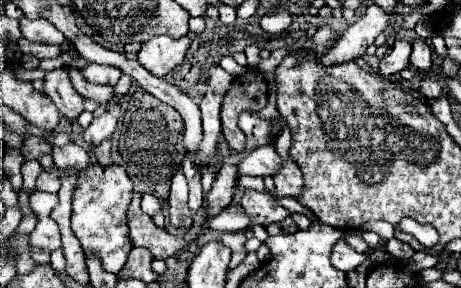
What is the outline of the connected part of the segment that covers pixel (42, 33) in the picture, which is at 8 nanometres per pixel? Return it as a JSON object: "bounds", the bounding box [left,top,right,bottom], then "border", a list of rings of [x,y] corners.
{"bounds":[19,18,65,44],"border":[[[21,18],[19,20],[19,28],[21,28],[21,34],[31,40],[31,42],[43,42],[43,44],[61,44],[65,40],[65,36],[51,24],[47,22],[45,18],[35,18],[35,20],[29,20],[29,18]]]}

